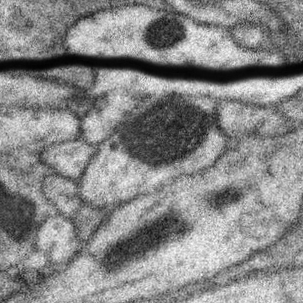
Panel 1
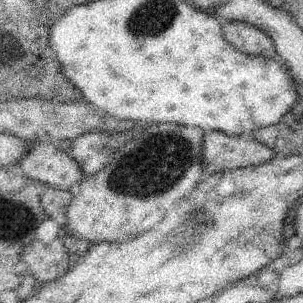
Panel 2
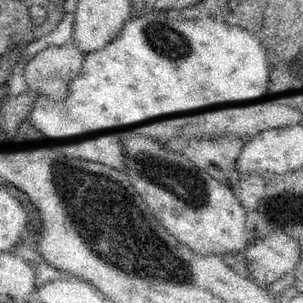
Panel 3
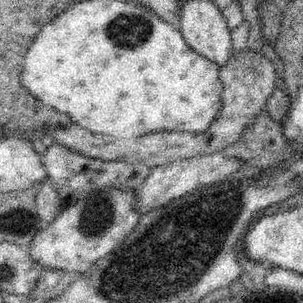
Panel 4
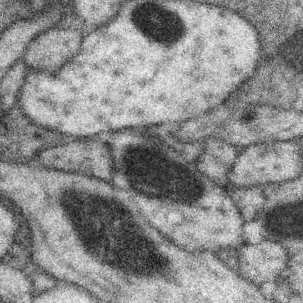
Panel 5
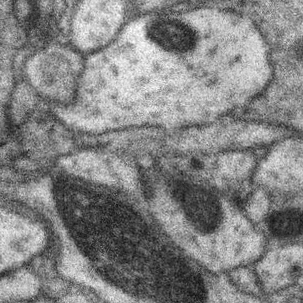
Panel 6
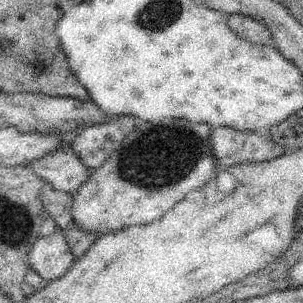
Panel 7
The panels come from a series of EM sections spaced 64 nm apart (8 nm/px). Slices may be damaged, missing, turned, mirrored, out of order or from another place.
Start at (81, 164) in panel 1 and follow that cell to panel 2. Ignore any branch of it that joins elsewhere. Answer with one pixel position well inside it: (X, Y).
(56, 170)

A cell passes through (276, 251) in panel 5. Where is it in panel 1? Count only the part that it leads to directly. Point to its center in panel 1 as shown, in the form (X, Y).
(56, 237)

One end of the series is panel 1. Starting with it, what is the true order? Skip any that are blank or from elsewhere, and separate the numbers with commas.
1, 7, 2, 5, 3, 6, 4

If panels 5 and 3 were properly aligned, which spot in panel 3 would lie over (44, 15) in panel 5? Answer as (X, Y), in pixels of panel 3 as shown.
(45, 26)

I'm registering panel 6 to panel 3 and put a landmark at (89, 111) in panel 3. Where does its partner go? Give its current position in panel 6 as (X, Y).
(89, 98)

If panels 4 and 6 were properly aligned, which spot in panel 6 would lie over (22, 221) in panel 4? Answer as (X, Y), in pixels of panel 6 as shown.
(284, 222)

